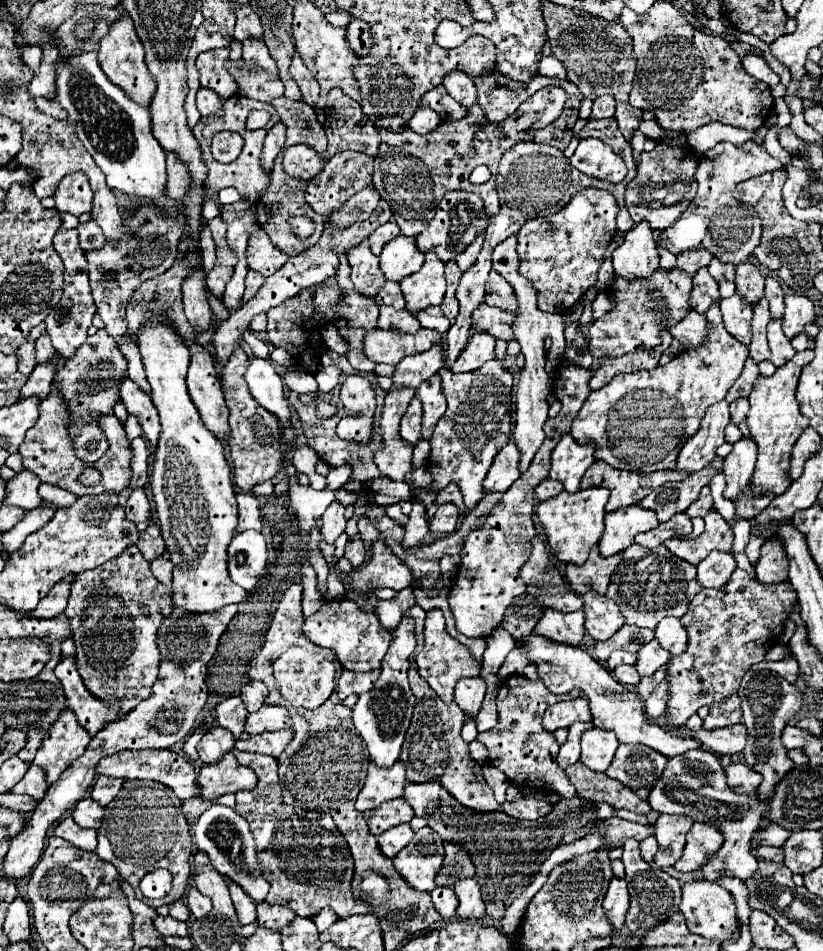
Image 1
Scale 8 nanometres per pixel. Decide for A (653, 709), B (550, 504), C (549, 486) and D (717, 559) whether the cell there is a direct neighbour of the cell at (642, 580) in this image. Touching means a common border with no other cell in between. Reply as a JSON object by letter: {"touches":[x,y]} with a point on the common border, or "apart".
{"A":"apart","B":"apart","C":"apart","D":{"touches":[696,578]}}

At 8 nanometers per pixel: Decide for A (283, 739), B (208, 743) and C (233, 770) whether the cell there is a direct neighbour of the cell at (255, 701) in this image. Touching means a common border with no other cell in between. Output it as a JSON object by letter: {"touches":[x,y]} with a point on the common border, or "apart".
{"A":"apart","B":"apart","C":"apart"}

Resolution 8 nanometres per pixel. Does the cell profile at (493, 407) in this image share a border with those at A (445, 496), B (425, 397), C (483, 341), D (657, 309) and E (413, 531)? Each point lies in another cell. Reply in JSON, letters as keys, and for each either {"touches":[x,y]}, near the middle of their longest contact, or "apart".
{"A":{"touches":[458,493]},"B":{"touches":[446,405]},"C":{"touches":[471,370]},"D":"apart","E":{"touches":[420,503]}}

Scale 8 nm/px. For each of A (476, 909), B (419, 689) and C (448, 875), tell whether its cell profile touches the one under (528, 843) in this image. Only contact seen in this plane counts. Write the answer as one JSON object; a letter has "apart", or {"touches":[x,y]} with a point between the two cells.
{"A":{"touches":[481,895]},"B":{"touches":[453,796]},"C":{"touches":[465,852]}}

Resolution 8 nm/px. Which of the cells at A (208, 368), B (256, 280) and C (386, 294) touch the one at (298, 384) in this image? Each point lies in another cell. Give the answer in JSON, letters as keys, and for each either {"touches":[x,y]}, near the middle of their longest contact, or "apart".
{"A":"apart","B":"apart","C":"apart"}

